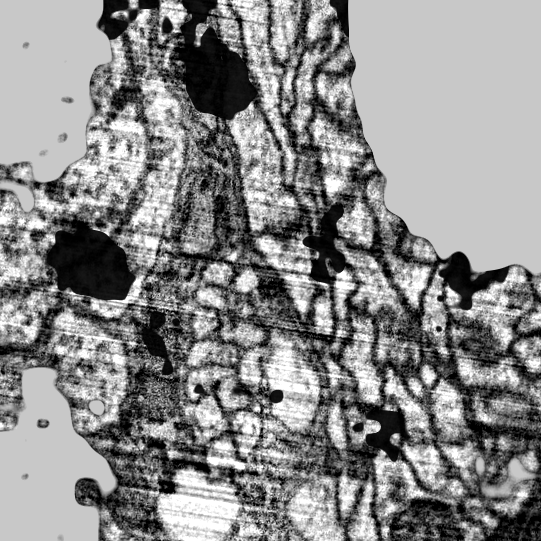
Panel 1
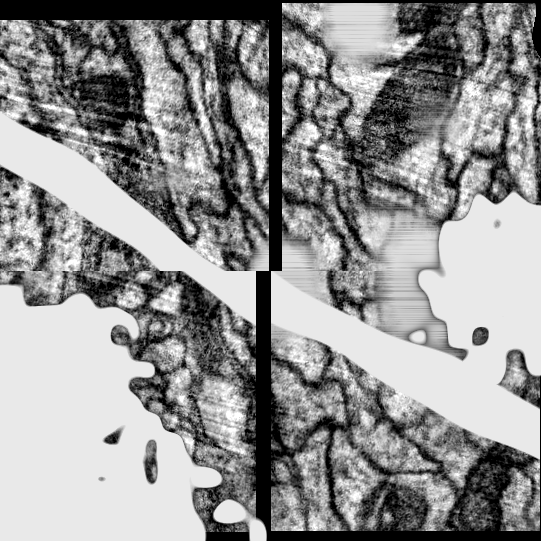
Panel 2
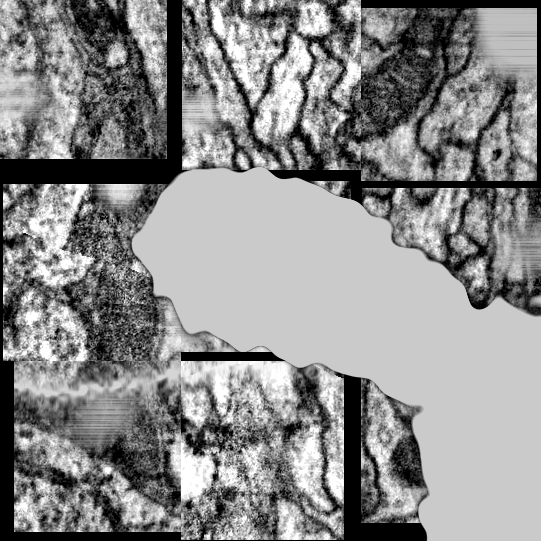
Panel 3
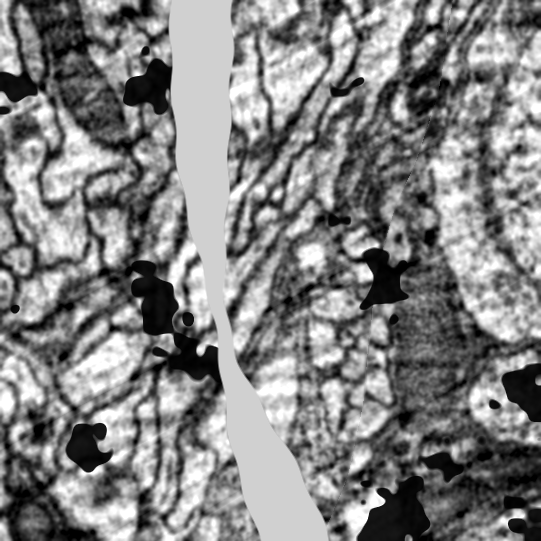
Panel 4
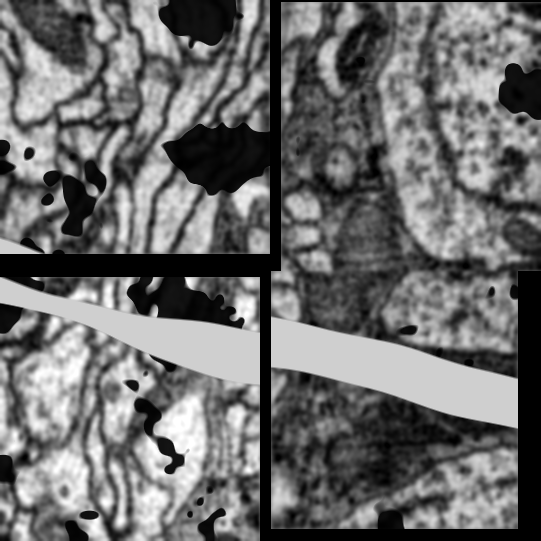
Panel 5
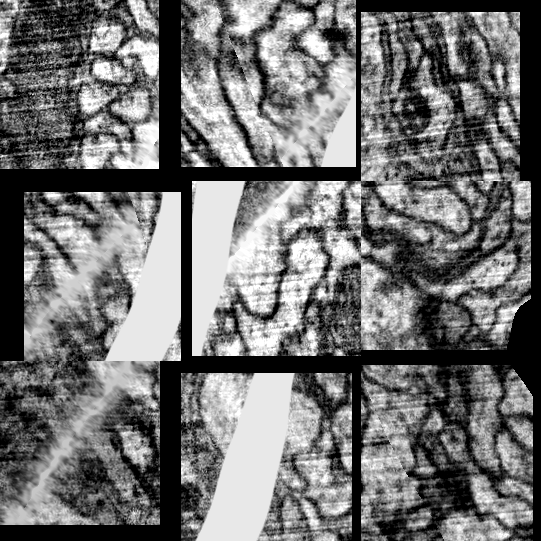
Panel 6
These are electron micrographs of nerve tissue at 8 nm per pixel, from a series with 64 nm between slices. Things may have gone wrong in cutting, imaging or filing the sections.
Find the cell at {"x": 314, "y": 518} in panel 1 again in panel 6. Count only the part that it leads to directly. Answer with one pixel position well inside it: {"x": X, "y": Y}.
{"x": 336, "y": 493}

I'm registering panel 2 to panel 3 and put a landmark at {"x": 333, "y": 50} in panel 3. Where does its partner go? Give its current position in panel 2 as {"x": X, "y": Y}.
{"x": 342, "y": 86}

